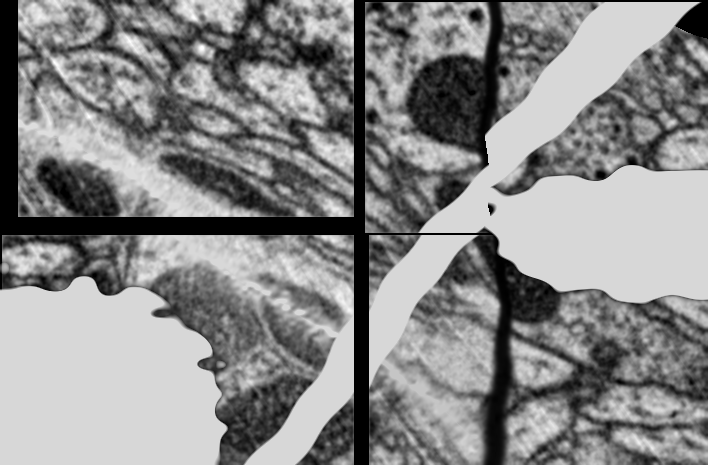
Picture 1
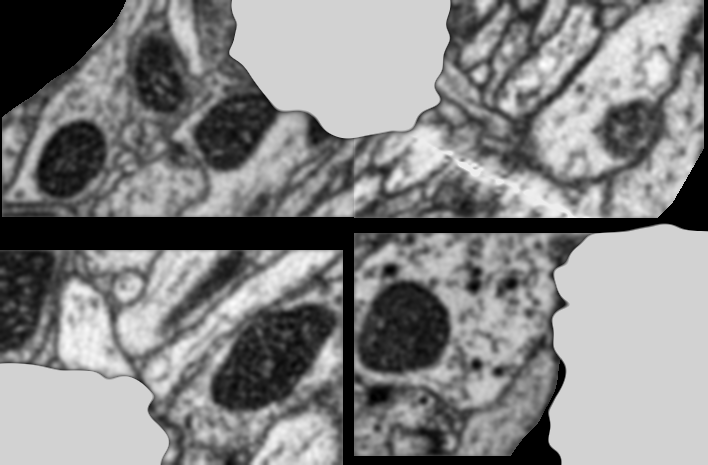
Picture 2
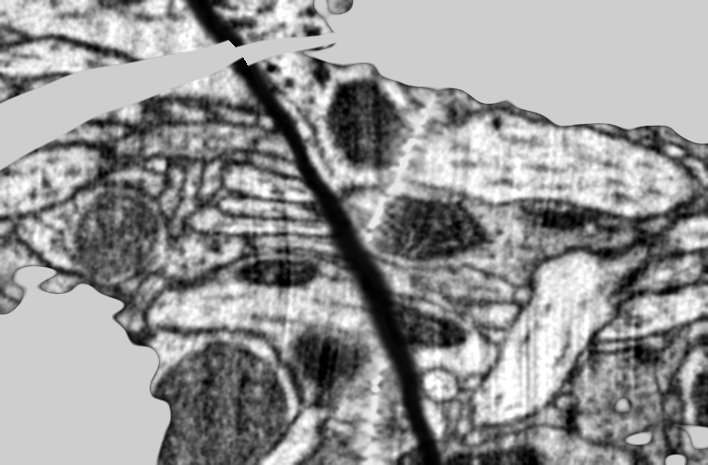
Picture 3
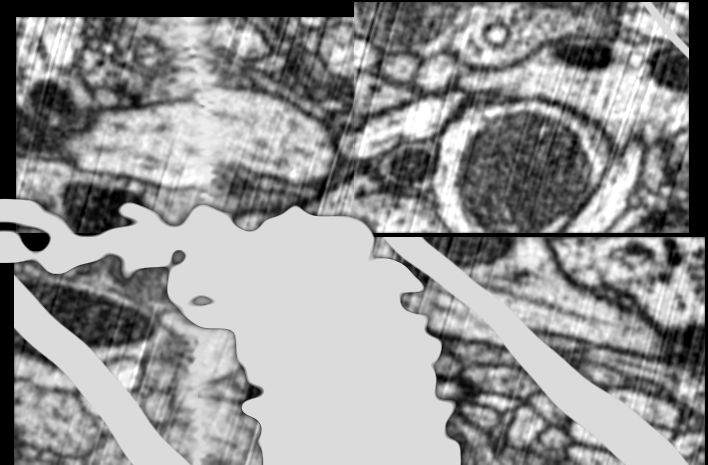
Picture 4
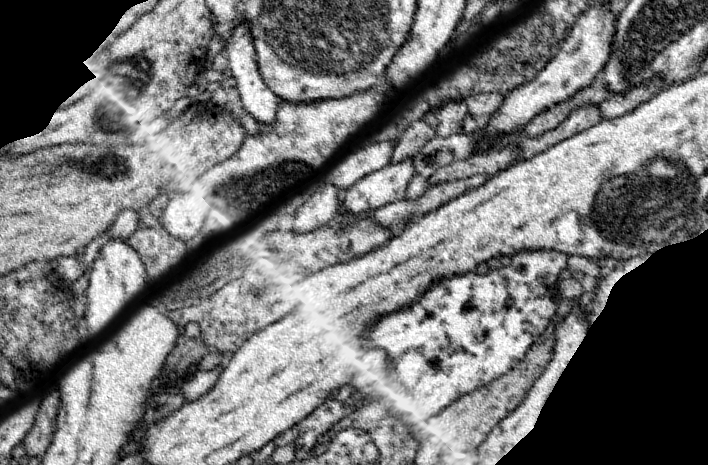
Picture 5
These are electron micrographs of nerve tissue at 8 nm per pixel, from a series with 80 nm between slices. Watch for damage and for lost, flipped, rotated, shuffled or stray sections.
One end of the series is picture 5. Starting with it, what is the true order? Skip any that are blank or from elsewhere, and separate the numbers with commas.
5, 4, 3, 2, 1

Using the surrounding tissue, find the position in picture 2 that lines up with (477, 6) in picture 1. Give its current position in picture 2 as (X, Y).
(494, 368)

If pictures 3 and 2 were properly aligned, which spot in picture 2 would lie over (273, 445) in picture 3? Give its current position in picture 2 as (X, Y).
(200, 52)

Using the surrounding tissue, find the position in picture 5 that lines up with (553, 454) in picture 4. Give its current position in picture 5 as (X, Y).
(410, 120)

